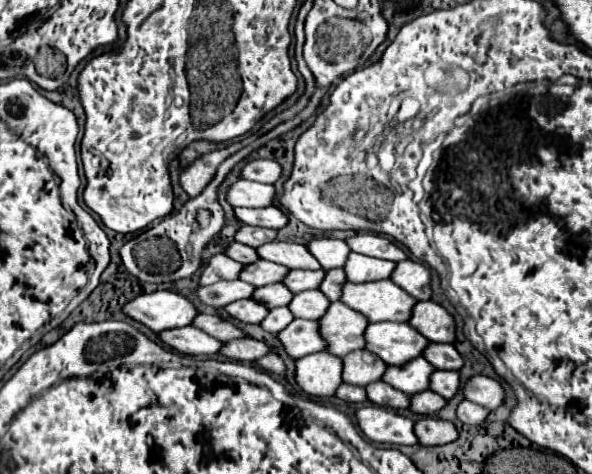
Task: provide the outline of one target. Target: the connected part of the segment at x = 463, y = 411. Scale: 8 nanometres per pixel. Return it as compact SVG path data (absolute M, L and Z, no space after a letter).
M461 401L461 405L457 407L457 417L467 425L481 425L489 417L489 409L471 401Z

